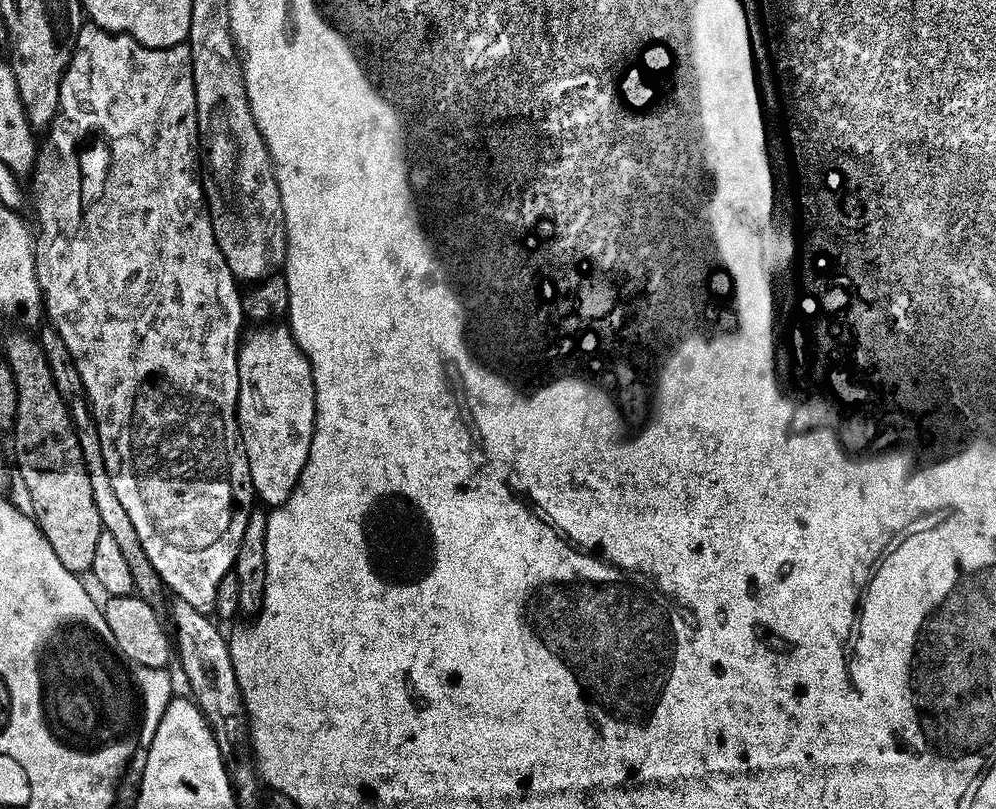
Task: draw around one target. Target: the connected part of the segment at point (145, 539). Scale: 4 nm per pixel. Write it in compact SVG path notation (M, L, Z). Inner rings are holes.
M126 416L126 422L122 426L118 426L122 430L112 430L110 434L101 434L101 442L104 447L105 462L107 469L112 477L114 491L118 494L118 499L125 506L125 510L130 510L130 519L134 522L134 527L138 532L138 536L141 538L141 542L144 543L145 552L150 562L154 566L154 570L158 570L160 580L164 584L165 589L176 591L176 596L183 598L188 592L188 544L176 544L172 540L166 538L166 542L162 542L152 526L148 524L146 520L146 514L140 506L140 498L138 498L138 490L136 490L136 484L134 480L138 482L138 476L134 472L134 450L132 450L132 444L134 444L134 438L132 438L132 416ZM120 432L126 434L126 438L120 438Z

